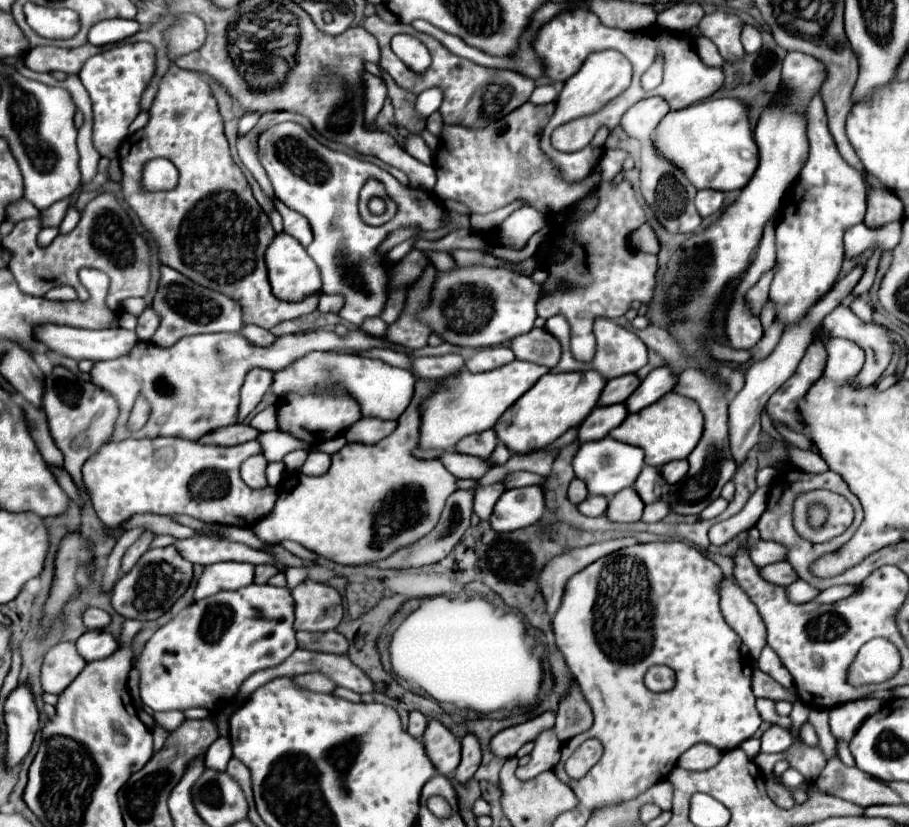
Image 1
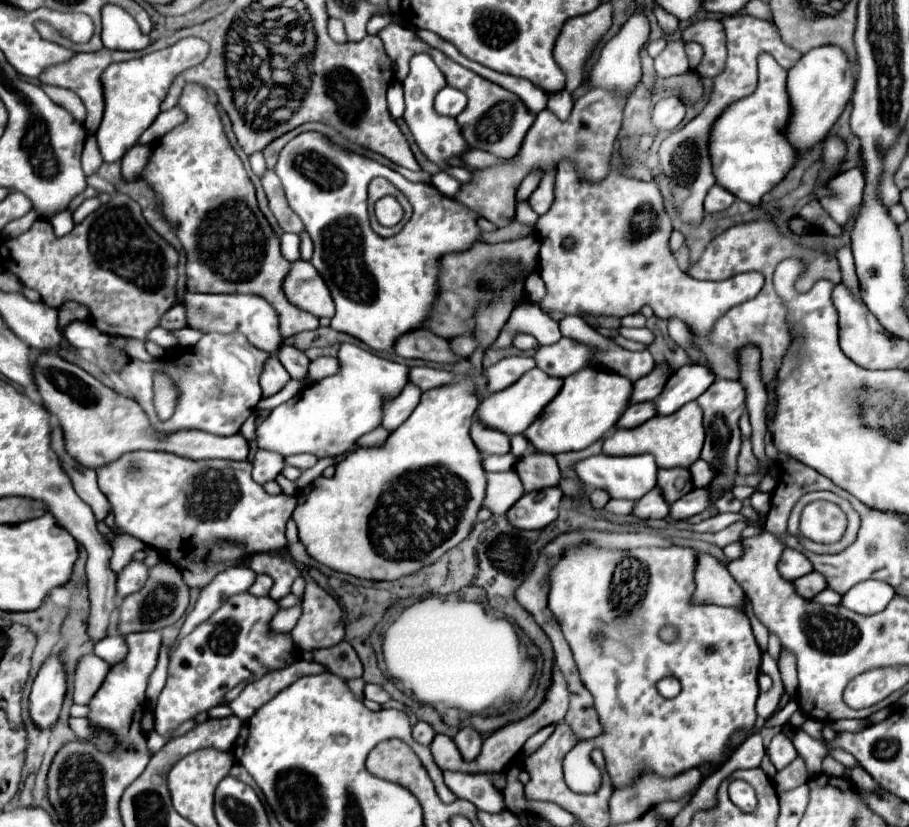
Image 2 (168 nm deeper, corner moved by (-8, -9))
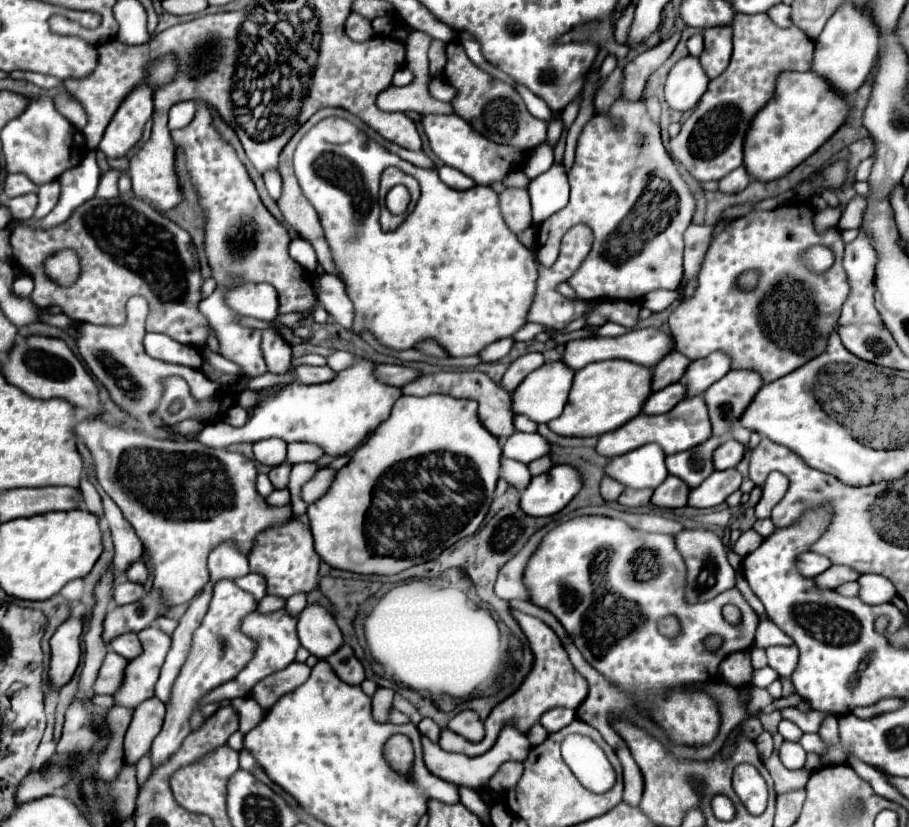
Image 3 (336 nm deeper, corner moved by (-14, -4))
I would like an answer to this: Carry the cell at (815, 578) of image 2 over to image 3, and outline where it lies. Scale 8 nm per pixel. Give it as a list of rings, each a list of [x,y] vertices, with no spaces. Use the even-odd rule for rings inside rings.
[[[832,565],[830,569],[826,569],[822,575],[814,577],[814,583],[818,583],[818,587],[828,587],[828,589],[836,589],[838,585],[846,583],[846,581],[856,581],[860,575],[856,571],[852,571],[850,567],[842,567],[842,565]]]

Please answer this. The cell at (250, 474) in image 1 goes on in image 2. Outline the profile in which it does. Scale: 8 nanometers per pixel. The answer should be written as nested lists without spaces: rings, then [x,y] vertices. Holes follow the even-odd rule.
[[[258,450],[252,466],[254,466],[252,478],[258,484],[264,484],[268,480],[274,480],[280,474],[280,470],[284,468],[284,458],[278,452],[272,452],[272,450]]]

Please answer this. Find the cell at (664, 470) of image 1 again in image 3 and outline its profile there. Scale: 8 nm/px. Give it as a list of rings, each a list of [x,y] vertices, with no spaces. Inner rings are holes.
[[[726,439],[716,451],[714,451],[714,469],[726,471],[738,465],[738,461],[744,457],[744,445],[740,445],[734,439]]]

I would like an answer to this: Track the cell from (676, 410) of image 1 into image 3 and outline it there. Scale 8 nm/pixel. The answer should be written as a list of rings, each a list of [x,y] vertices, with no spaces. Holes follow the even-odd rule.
[[[690,397],[690,399],[682,399],[672,411],[662,413],[662,415],[638,415],[634,419],[630,419],[628,423],[624,423],[620,429],[610,431],[606,435],[600,437],[596,451],[608,459],[618,457],[622,453],[634,451],[642,445],[648,443],[658,443],[666,455],[674,455],[680,451],[688,451],[690,447],[698,447],[698,443],[704,443],[706,439],[710,439],[712,429],[710,429],[710,419],[708,419],[708,409],[702,397]]]

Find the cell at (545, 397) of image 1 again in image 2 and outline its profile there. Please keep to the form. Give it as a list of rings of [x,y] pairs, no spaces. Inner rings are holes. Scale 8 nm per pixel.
[[[582,368],[580,372],[564,378],[564,386],[558,396],[548,404],[548,410],[544,410],[542,416],[524,430],[524,436],[536,450],[546,454],[588,448],[616,426],[618,418],[630,406],[630,394],[632,382],[628,378],[606,368]]]

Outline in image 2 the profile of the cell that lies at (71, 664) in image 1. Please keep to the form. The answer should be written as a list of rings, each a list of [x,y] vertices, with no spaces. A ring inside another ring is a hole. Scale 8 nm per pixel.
[[[94,654],[84,656],[76,668],[74,702],[88,704],[94,698],[94,694],[98,692],[98,688],[102,686],[108,670],[110,670],[110,664],[106,660],[100,660]]]

